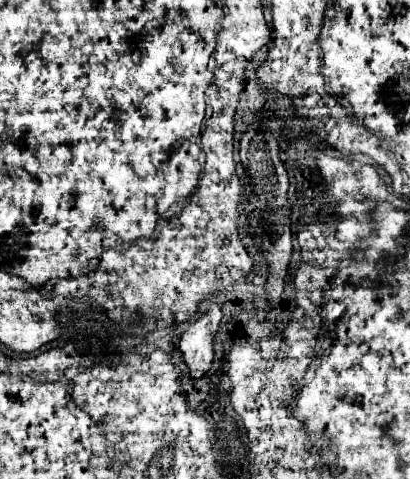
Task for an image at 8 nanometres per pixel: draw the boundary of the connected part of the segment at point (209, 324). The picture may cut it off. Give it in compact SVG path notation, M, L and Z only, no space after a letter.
M210 305L210 309L194 323L190 323L188 331L180 337L180 353L182 361L188 367L188 375L192 379L202 379L214 359L214 337L220 323L220 307Z

